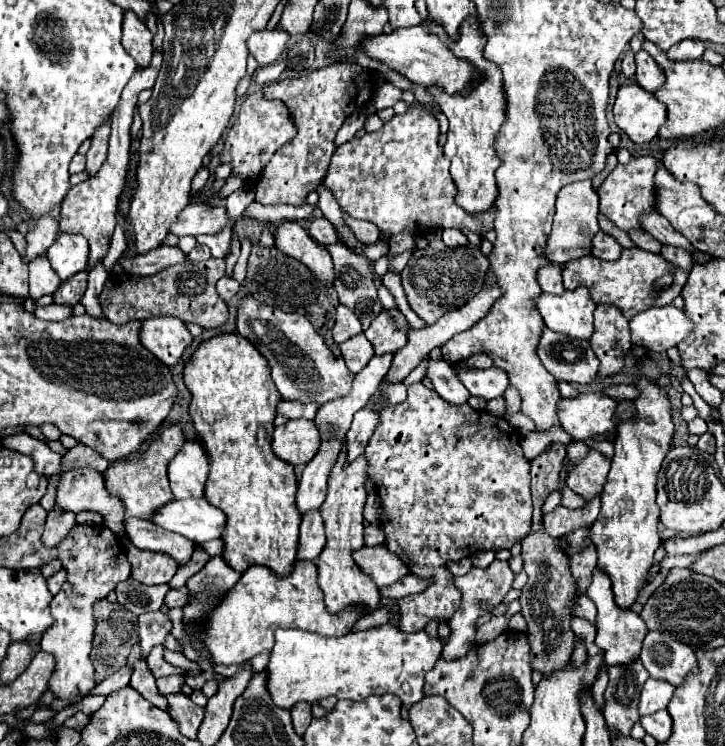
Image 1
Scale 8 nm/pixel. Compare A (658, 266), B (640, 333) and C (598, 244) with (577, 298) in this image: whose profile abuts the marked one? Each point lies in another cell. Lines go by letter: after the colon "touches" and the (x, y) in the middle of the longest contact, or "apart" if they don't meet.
A: touches (586, 289)
B: apart
C: apart

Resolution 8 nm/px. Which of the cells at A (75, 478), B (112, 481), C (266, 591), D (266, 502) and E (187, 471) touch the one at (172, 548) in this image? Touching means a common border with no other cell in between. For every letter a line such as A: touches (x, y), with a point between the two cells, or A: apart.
A: touches (124, 525)
B: touches (138, 517)
C: apart
D: apart
E: apart

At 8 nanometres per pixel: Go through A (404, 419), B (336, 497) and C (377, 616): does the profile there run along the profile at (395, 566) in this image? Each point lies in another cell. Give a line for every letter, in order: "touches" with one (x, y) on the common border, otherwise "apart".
A: touches (398, 557)
B: touches (361, 569)
C: apart

